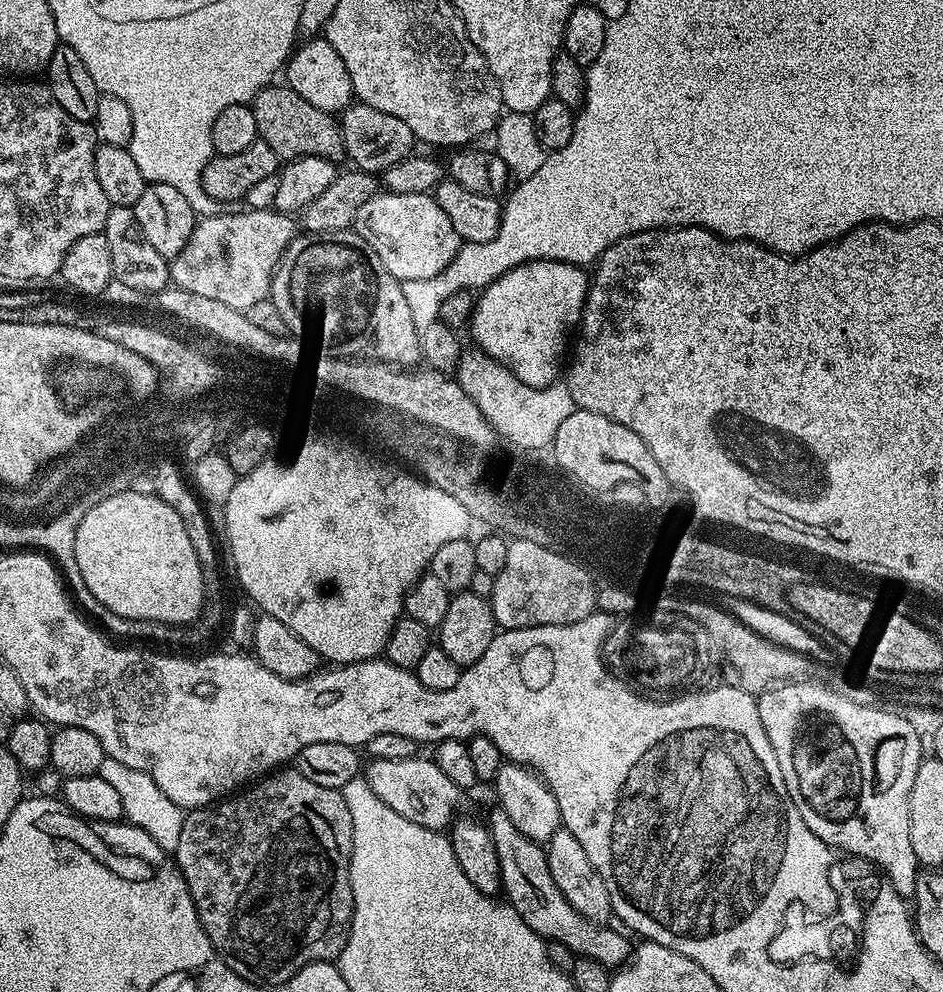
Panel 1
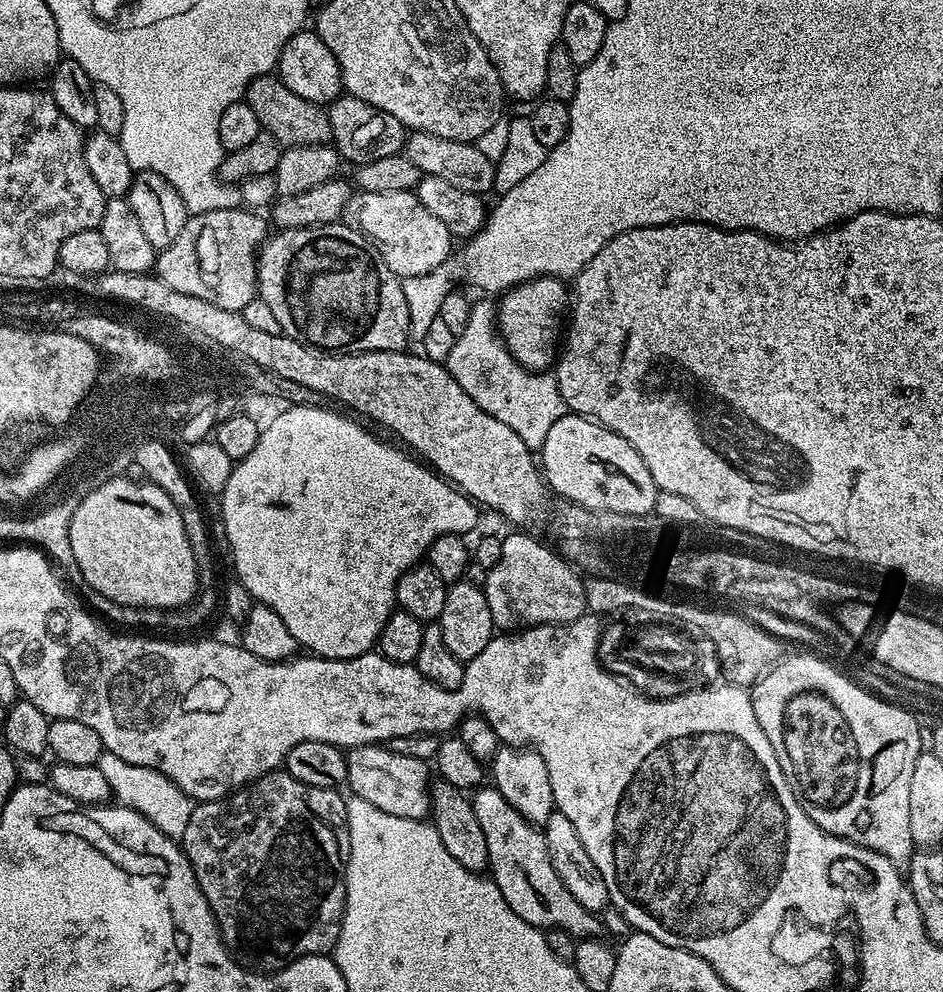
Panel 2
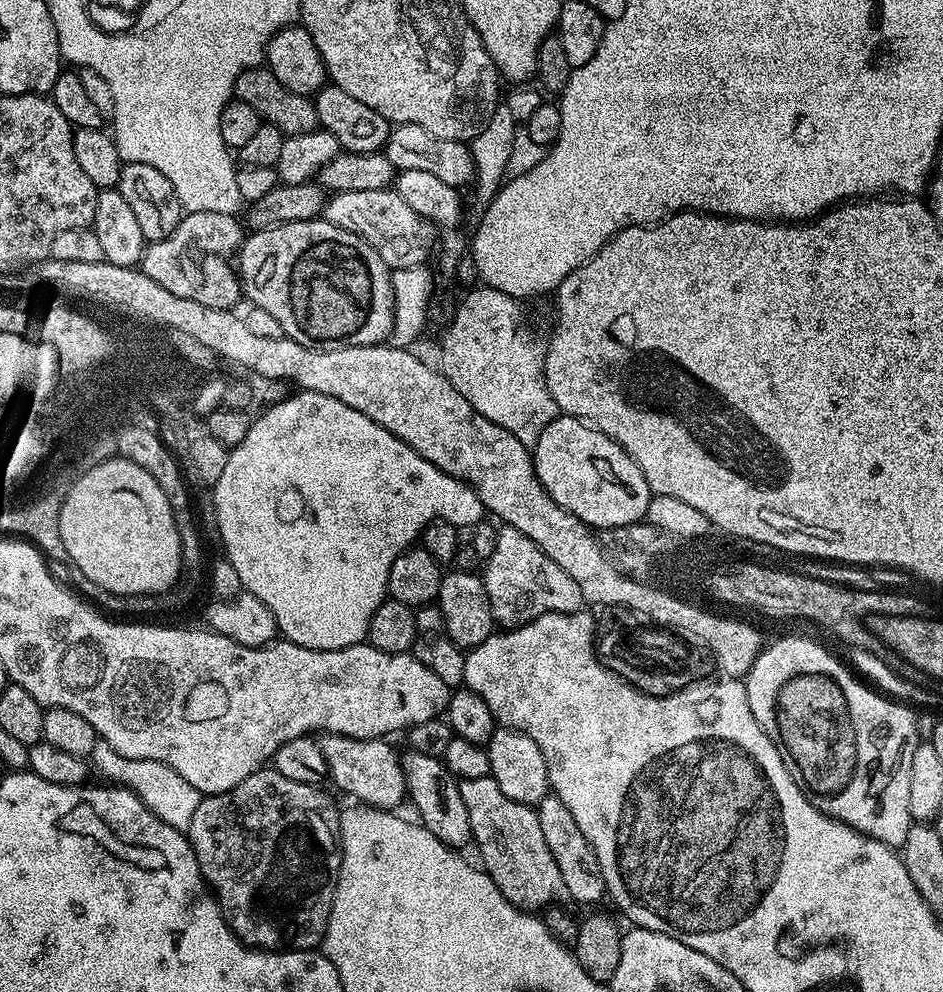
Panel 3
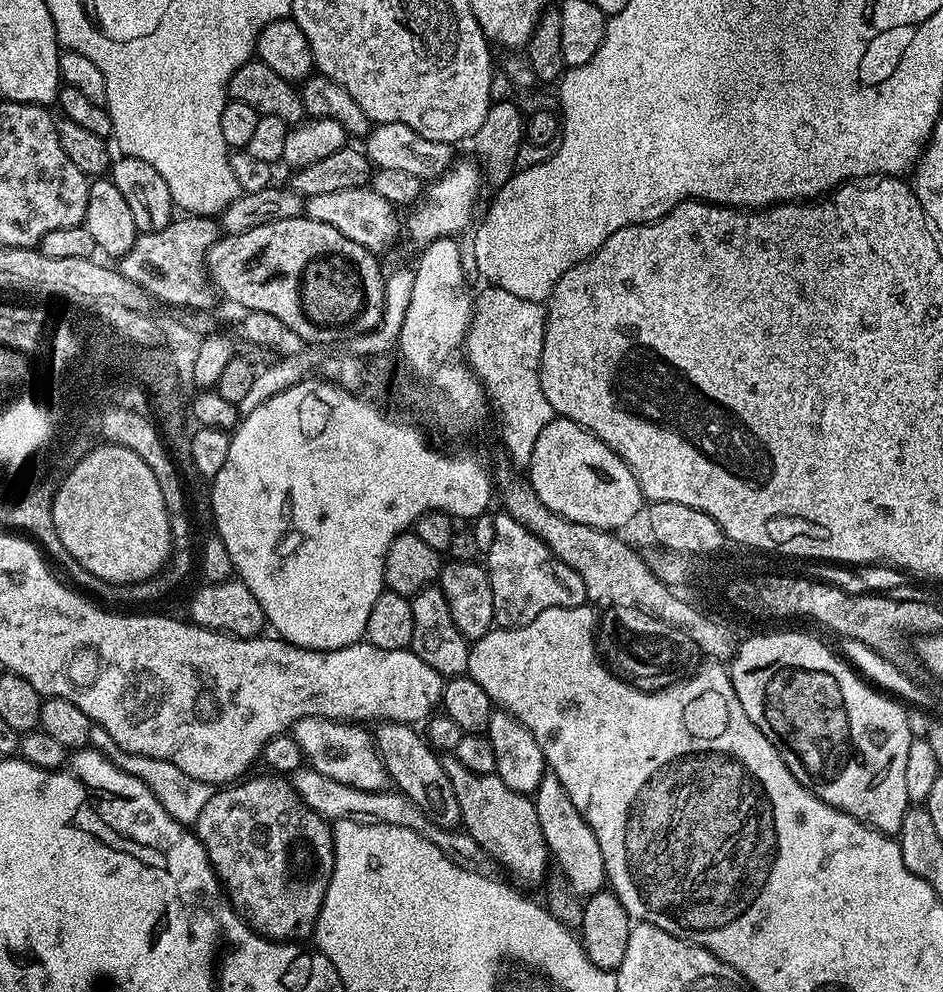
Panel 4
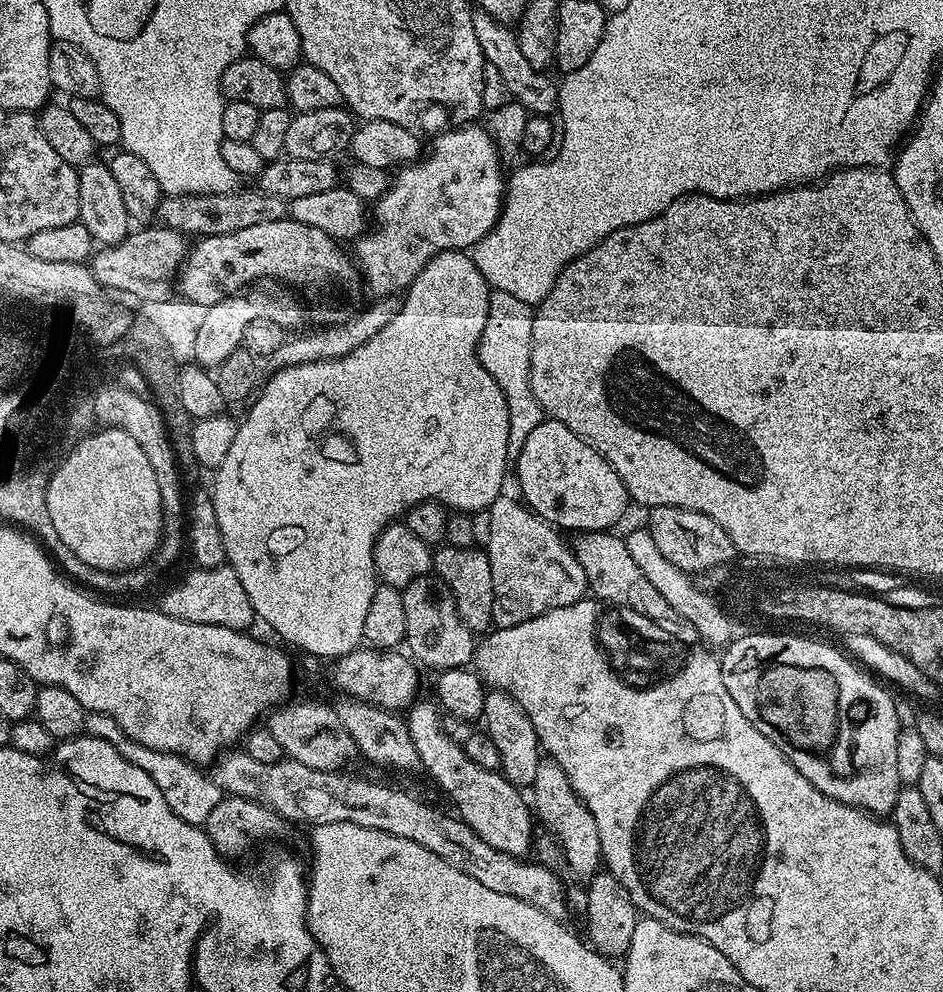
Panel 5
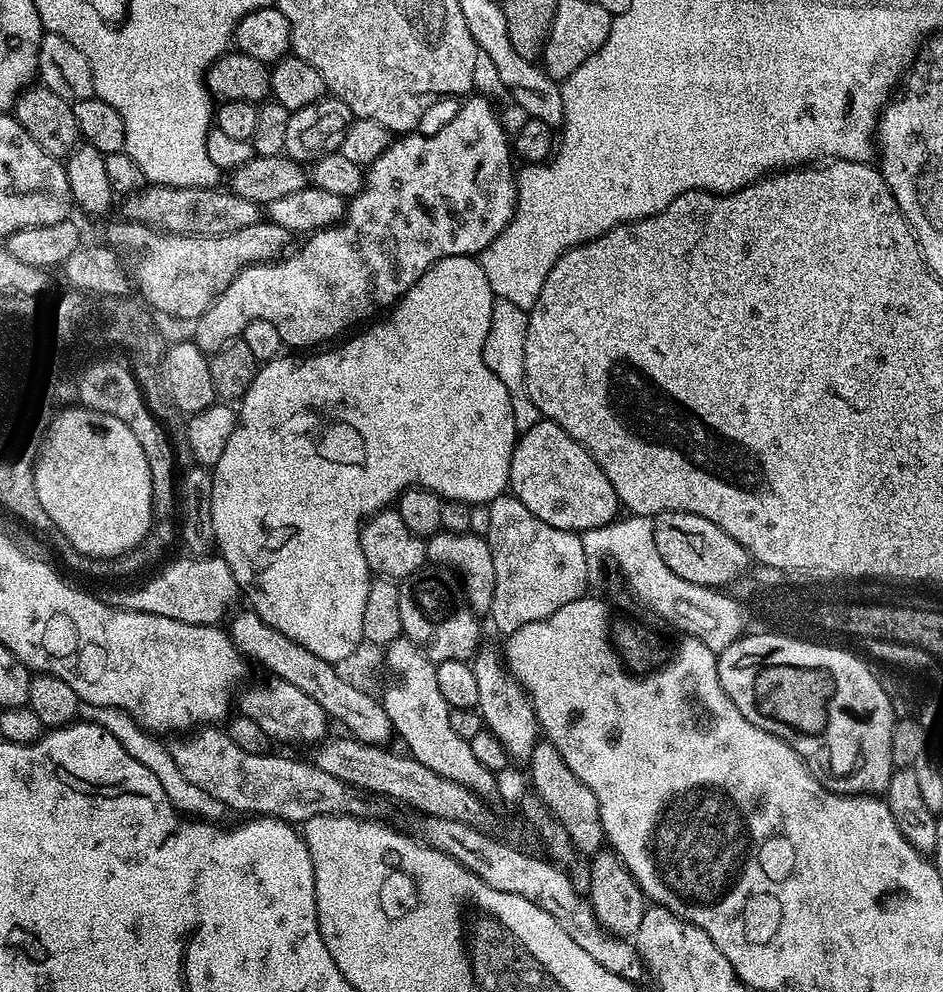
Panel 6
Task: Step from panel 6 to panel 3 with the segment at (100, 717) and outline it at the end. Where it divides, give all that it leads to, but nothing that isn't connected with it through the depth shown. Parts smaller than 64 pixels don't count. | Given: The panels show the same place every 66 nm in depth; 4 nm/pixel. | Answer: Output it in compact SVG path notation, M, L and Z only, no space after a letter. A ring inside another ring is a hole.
M97 739L90 764L95 771L97 768L105 776L101 776L105 781L129 788L159 820L166 822L166 826L181 830L186 830L190 826L194 810L198 810L200 805L202 794L194 790L194 786L190 786L190 782L186 782L182 774L170 770L170 766L162 762L150 762L146 758L126 758L126 754L118 754L118 750L110 746L110 742L101 739Z

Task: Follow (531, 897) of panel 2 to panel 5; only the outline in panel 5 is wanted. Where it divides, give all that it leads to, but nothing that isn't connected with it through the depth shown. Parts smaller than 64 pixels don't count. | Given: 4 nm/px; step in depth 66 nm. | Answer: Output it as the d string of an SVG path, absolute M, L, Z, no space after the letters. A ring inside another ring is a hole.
M417 699L406 712L406 723L410 739L414 741L414 750L418 750L420 768L423 771L428 771L436 779L437 786L452 799L452 804L456 807L453 808L455 815L464 820L466 826L470 826L470 830L474 830L474 834L478 834L478 838L482 838L482 842L494 846L494 850L502 850L502 854L527 857L533 851L534 812L525 793L515 784L510 783L500 772L482 770L482 766L470 762L470 758L466 758L464 745L454 742L454 738L446 738L446 730L442 730L442 722L440 721L441 709L431 699L428 700Z

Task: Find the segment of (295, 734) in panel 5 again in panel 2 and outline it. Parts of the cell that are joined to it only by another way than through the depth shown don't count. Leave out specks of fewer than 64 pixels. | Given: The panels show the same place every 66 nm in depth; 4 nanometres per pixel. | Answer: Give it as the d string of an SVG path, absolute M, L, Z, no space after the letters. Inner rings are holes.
M383 743L378 744L363 744L357 748L347 749L346 755L348 757L348 779L346 781L347 787L352 787L352 792L357 796L357 801L363 802L367 807L377 808L382 810L386 816L397 816L398 818L410 818L411 820L424 820L430 812L430 780L428 782L428 772L430 776L430 768L427 763L418 758L406 758L406 754L394 754L394 750L390 750Z

